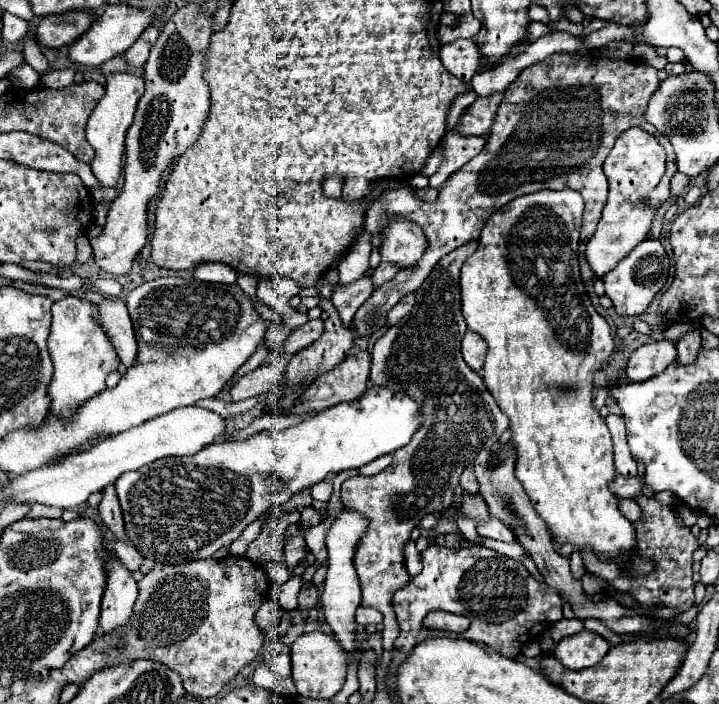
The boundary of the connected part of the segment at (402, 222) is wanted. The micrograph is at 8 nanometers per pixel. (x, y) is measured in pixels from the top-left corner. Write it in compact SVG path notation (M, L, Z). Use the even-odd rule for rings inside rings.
M389 217L381 229L383 243L379 247L381 259L389 263L399 263L407 267L419 261L419 255L427 247L423 229L417 223L411 223L401 217Z

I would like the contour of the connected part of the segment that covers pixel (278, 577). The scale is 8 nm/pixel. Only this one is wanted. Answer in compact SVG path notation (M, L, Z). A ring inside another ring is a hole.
M277 561L275 563L265 563L263 569L267 571L269 582L277 587L283 585L291 577L290 572L285 567L285 563L277 563Z

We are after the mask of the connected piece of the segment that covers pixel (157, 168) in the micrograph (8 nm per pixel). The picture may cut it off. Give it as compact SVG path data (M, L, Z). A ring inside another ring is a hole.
M199 5L181 7L163 27L145 65L145 95L137 103L135 119L127 131L125 185L111 203L103 233L91 239L95 263L113 275L125 275L147 243L147 207L157 195L161 175L193 145L209 117L209 91L203 81L203 59L213 33L211 17L199 13Z

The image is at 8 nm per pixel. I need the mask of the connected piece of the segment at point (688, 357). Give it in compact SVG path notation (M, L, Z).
M695 321L693 327L695 327L695 331L687 333L687 335L681 337L681 341L677 343L677 353L679 353L677 361L679 361L679 363L695 363L695 359L697 359L697 355L699 355L699 351L701 351L701 335L699 335L699 331L697 331L697 329L701 327L701 321Z

